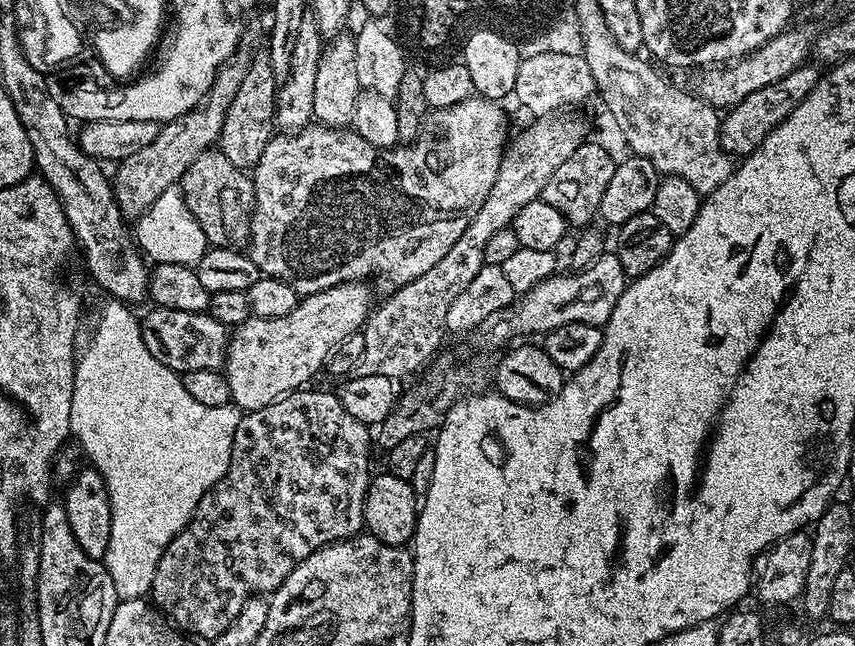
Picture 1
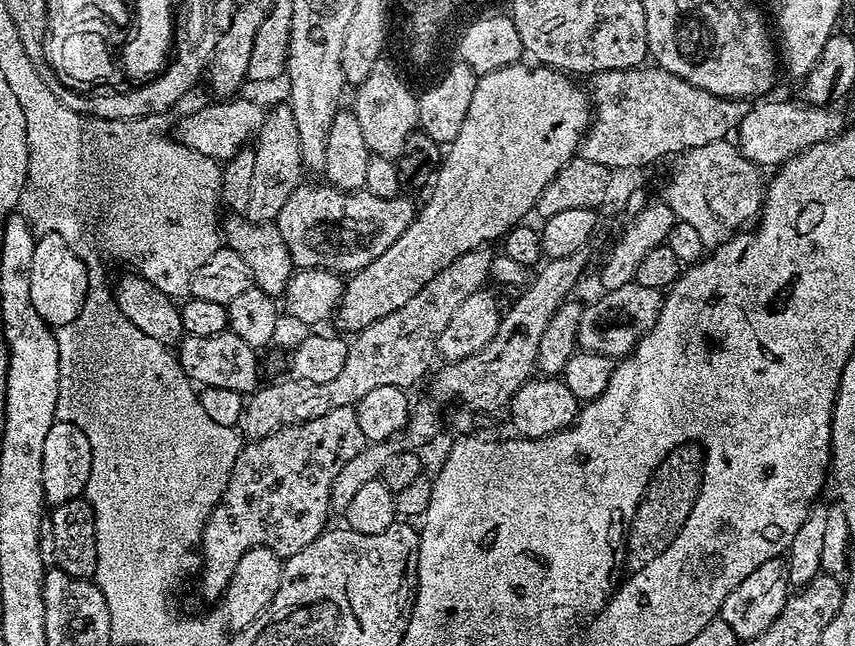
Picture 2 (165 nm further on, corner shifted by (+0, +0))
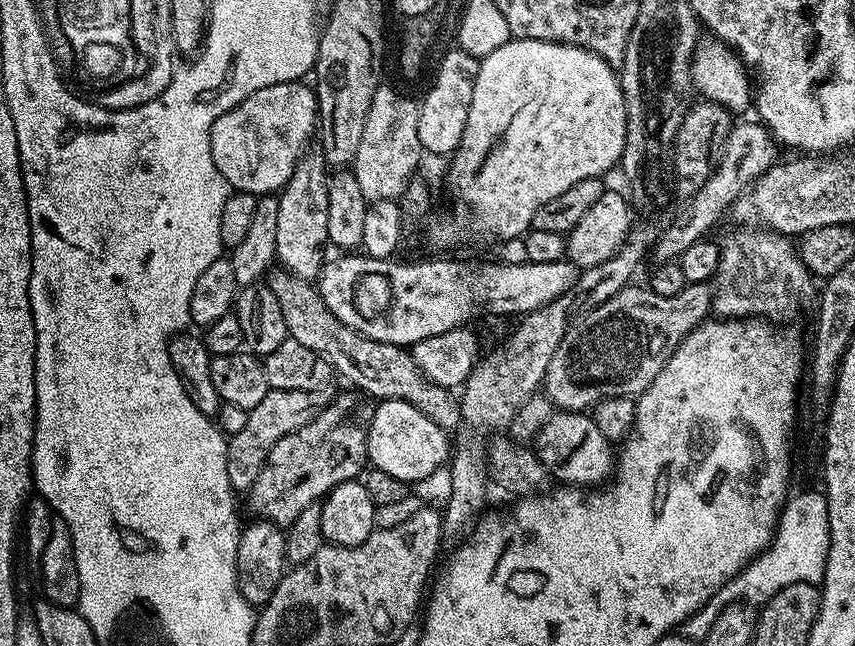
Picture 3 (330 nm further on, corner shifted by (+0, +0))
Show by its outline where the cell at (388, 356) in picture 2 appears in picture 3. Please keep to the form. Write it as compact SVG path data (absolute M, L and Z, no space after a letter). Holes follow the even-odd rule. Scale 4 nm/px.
M327 387L314 390L278 390L271 389L258 406L248 409L246 426L239 434L228 440L226 454L226 474L230 474L230 486L237 494L247 493L252 483L258 478L260 468L266 462L270 450L286 434L306 426L332 401L333 393Z

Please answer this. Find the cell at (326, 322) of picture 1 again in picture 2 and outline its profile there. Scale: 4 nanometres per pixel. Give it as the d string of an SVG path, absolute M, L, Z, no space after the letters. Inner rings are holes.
M523 63L511 64L509 68L494 70L477 79L474 98L470 98L470 110L466 110L466 122L462 122L462 130L458 130L458 138L454 138L454 142L447 145L446 151L443 153L435 170L434 179L430 184L432 193L429 194L428 201L424 205L422 203L419 205L416 217L410 222L410 226L406 226L406 230L398 238L398 242L394 242L394 246L390 246L390 250L386 250L386 254L378 254L378 258L374 258L374 262L370 262L364 268L359 268L347 277L340 305L336 307L334 313L334 320L337 320L345 328L345 330L343 329L345 333L355 334L366 326L378 322L378 318L386 318L386 314L394 314L394 310L406 306L406 302L410 302L410 298L414 298L414 294L418 294L418 290L422 290L422 286L426 286L426 282L430 282L430 278L434 278L434 274L446 270L446 266L450 266L450 262L454 262L454 258L467 252L483 249L488 246L491 240L499 241L503 238L513 226L521 223L527 217L524 216L527 212L531 213L535 209L542 190L546 190L546 186L554 178L554 174L558 174L558 170L562 170L562 166L566 166L568 161L577 155L580 141L584 139L584 134L588 131L590 123L590 100L585 89L583 92L575 84L575 82L577 83L575 79L556 71L555 68L524 67Z

